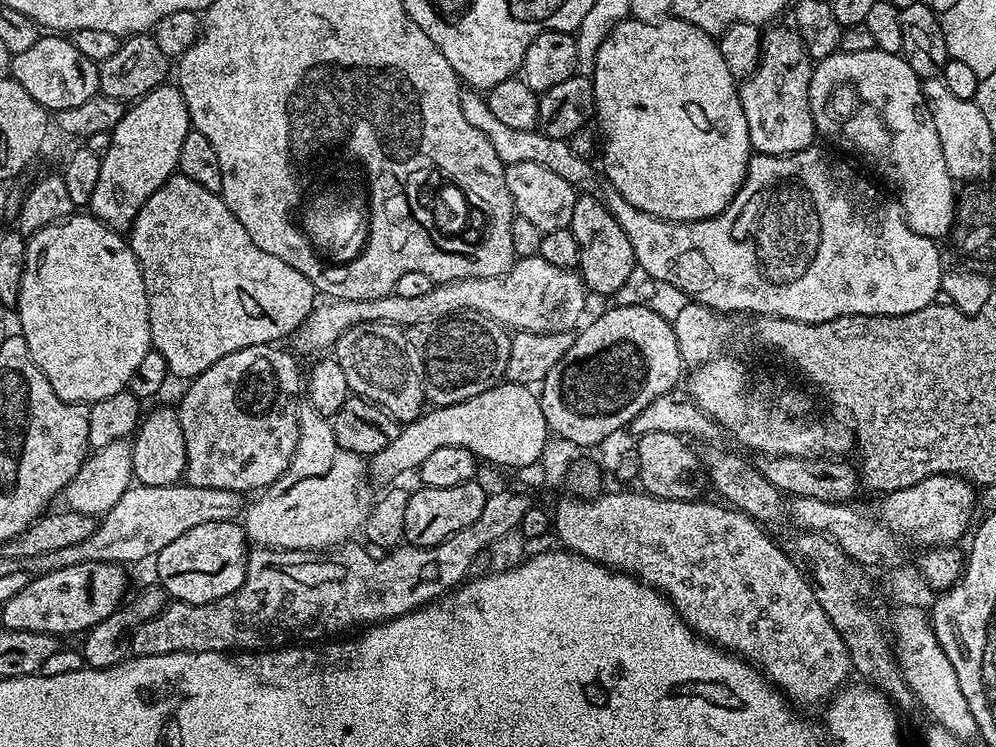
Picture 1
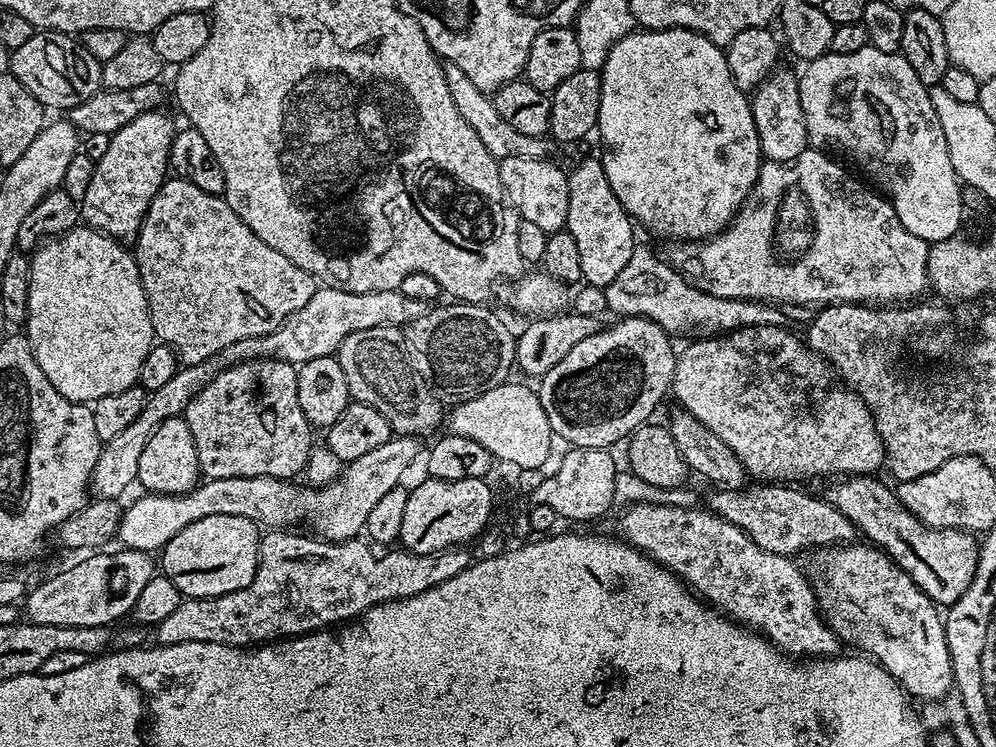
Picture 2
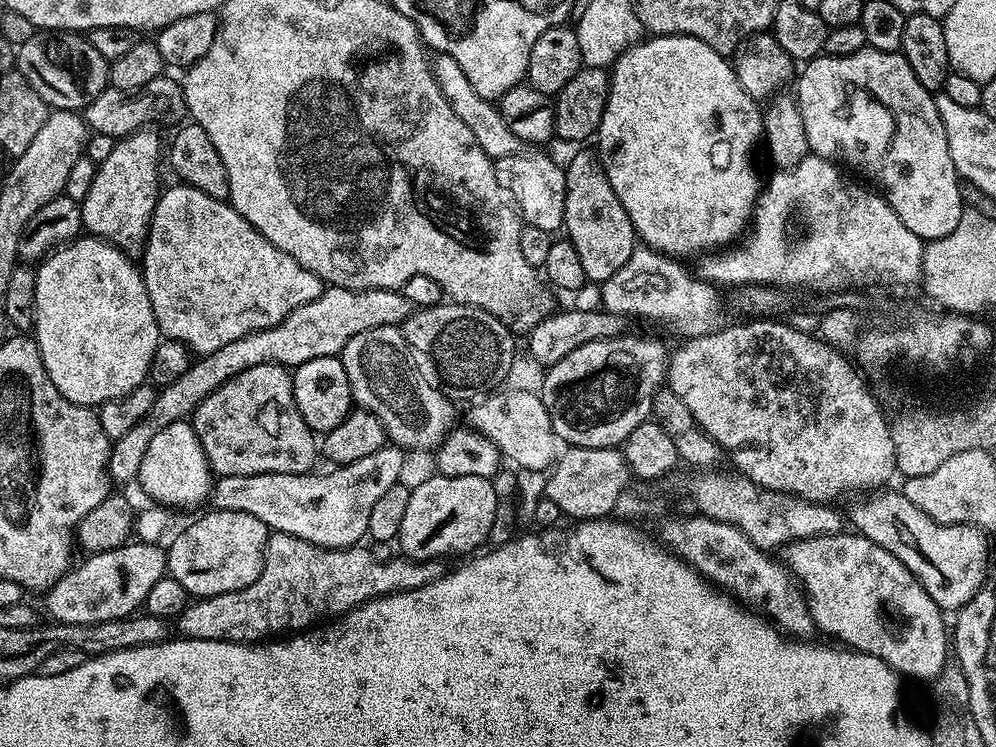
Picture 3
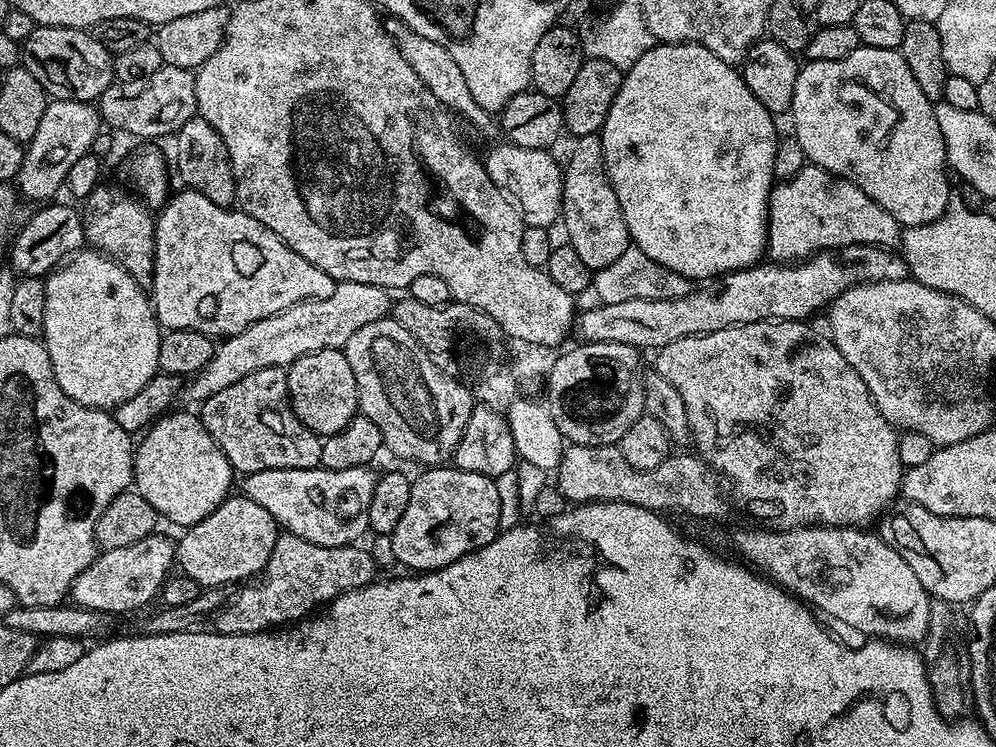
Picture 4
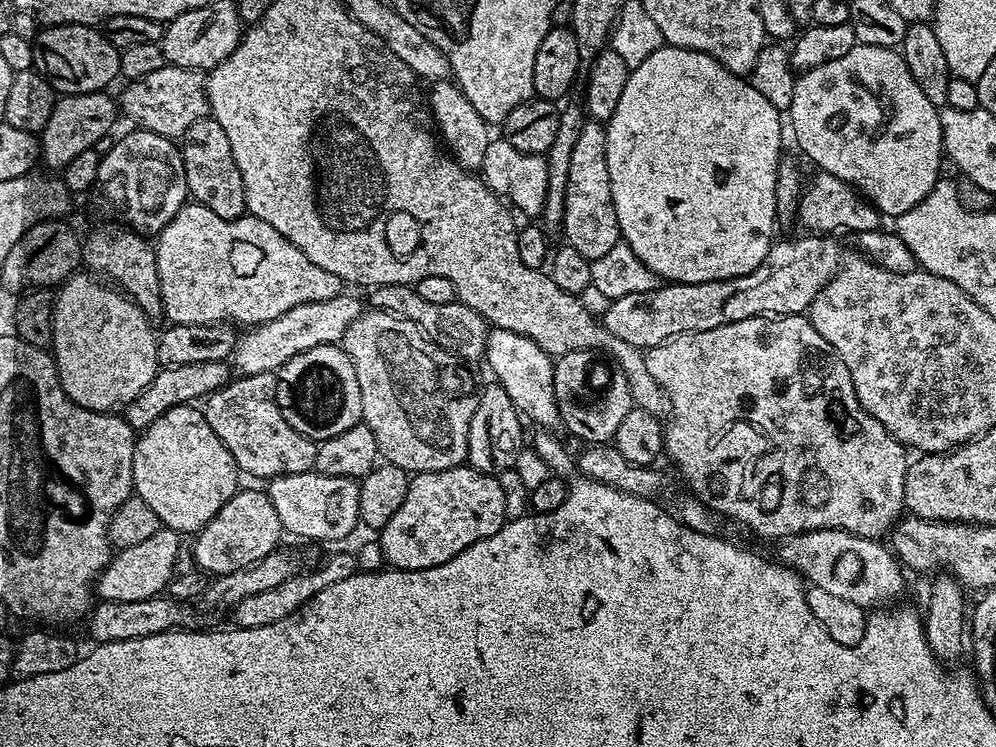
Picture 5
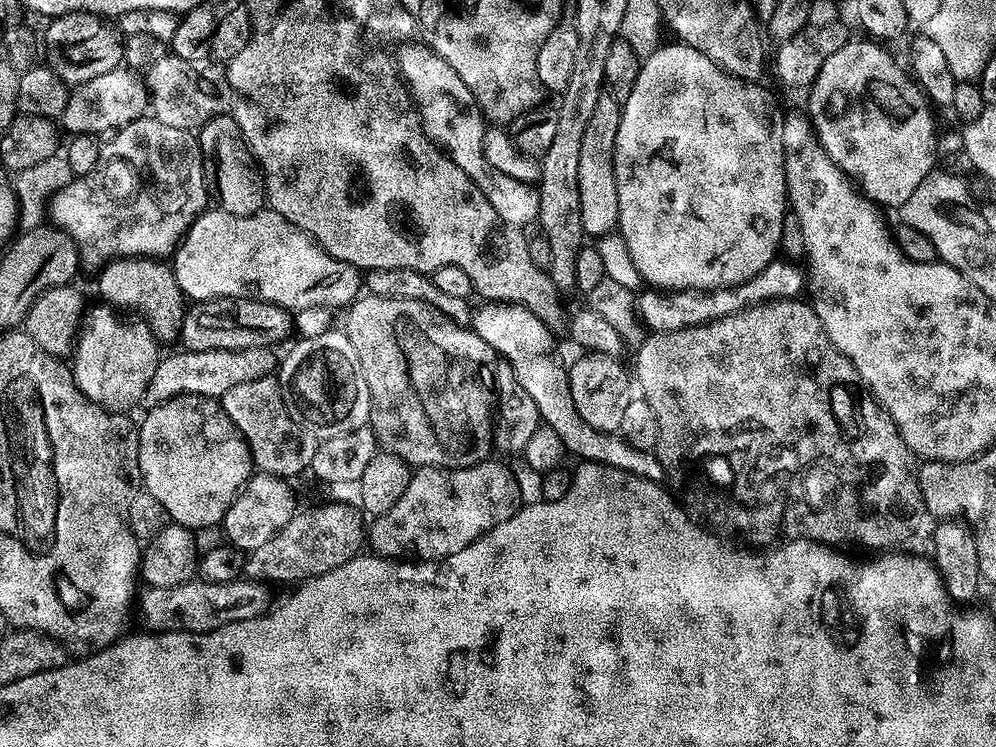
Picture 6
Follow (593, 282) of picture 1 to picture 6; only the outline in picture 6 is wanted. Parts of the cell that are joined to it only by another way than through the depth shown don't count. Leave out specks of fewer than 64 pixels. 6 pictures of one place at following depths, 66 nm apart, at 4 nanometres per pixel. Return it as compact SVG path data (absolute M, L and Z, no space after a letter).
M601 98L594 110L594 118L586 126L582 137L582 151L578 153L578 202L580 222L585 237L603 238L617 231L618 182L614 174L614 142L618 142L618 122L621 105L610 98Z

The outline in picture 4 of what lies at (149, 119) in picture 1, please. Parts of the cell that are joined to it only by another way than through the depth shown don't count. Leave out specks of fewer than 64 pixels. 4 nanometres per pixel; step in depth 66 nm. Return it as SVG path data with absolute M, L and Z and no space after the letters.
M101 182L82 204L84 238L95 251L116 260L144 286L151 281L154 270L156 222L148 205L132 196L124 196L122 189Z

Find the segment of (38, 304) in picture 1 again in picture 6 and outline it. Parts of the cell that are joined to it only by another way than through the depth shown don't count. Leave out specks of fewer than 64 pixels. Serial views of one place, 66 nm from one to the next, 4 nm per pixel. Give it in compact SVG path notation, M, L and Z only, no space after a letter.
M112 306L92 308L83 313L82 323L78 328L78 335L74 340L74 351L70 356L70 369L72 382L76 389L92 404L99 408L107 408L110 412L127 413L127 408L139 405L144 398L146 386L150 386L150 378L154 378L154 370L162 359L159 352L158 341L153 336L147 324L132 320L119 320L117 309Z

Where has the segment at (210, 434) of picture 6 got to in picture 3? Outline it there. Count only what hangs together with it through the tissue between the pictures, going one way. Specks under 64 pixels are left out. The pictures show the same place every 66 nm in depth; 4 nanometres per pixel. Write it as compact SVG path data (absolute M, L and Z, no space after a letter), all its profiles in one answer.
M187 419L174 422L154 438L150 438L150 446L146 446L146 455L142 457L142 466L138 477L138 485L149 496L149 501L160 506L173 504L176 508L192 508L204 499L209 499L214 488L214 473L209 467L202 442Z

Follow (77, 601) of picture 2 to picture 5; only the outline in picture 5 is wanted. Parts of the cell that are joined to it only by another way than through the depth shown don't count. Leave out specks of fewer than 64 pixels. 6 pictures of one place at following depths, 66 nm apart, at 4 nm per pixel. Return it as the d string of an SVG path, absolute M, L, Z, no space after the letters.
M161 526L151 538L138 542L138 546L121 548L98 577L98 596L101 601L142 602L161 595L177 575L176 563L180 560L181 533Z

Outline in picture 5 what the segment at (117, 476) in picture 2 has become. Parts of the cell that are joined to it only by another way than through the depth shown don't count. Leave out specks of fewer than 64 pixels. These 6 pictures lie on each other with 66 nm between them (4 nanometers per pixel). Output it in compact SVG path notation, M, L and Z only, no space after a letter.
M341 294L330 298L326 302L306 302L294 306L290 310L286 310L286 314L282 314L273 320L267 320L264 324L255 325L244 336L244 341L236 348L236 364L240 367L238 370L240 376L253 376L254 374L262 374L263 372L276 372L286 362L290 362L290 358L294 358L298 354L302 354L306 350L310 350L314 346L322 346L323 344L335 344L343 341L346 330L362 315L362 307L360 308L360 300L356 296L347 296Z

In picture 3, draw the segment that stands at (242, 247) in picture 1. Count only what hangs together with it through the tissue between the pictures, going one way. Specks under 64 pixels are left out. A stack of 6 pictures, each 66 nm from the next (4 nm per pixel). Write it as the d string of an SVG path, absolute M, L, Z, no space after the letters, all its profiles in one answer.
M176 182L173 185L173 188L165 187L160 193L160 199L156 201L156 209L148 227L148 240L144 243L142 257L142 275L146 294L150 294L150 306L154 306L154 318L158 322L161 333L167 339L181 340L193 353L207 354L226 346L226 342L234 342L258 328L269 328L282 322L295 308L300 308L306 302L322 295L326 287L324 281L318 279L310 270L306 270L306 266L294 262L294 258L290 258L290 254L278 250L278 246L274 246L274 242L267 240L261 232L254 230L254 226L250 226L250 222L246 222L246 218L242 218L242 214L233 210L231 203L210 198L210 194L202 194L202 190L191 188L183 182Z

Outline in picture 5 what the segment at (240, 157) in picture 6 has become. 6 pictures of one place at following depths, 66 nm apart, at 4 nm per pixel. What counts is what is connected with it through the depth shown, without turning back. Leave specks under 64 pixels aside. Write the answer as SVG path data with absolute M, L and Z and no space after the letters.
M205 118L191 124L182 137L184 169L191 199L206 206L223 220L237 220L245 215L248 203L238 162L234 162L234 150L230 150L230 138L218 121Z

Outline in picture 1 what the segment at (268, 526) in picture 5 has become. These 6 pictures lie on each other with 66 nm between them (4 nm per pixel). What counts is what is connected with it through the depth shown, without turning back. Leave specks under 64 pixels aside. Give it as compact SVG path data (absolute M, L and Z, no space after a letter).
M236 520L202 522L194 530L174 538L154 558L155 579L173 601L182 604L205 604L234 594L248 573L250 541Z

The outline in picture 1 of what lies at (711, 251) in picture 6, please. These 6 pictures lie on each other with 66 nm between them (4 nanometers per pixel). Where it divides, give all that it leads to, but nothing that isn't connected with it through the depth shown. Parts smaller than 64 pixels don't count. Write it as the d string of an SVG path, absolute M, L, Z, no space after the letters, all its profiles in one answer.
M625 18L614 25L598 48L590 79L594 86L596 103L594 120L597 125L600 123L599 135L604 135L604 172L608 175L608 180L612 183L609 185L615 192L622 194L622 198L626 198L630 206L663 220L705 220L726 210L726 206L748 177L748 161L752 159L754 149L750 142L750 130L746 130L746 114L742 114L737 77L732 76L730 70L726 70L726 62L722 62L720 45L713 37L701 28L695 28L693 24L675 18L665 18L659 22Z

